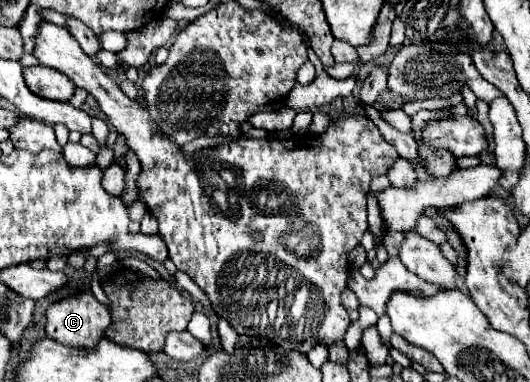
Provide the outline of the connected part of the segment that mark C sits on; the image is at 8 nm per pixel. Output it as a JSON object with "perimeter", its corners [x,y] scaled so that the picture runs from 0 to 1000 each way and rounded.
{"perimeter":[[[158,757],[140,777],[125,777],[98,793],[87,809],[87,830],[91,830],[87,877],[94,887],[132,908],[158,908],[158,914],[174,914],[196,882],[196,861],[208,851],[208,814],[174,772],[170,757]]]}

